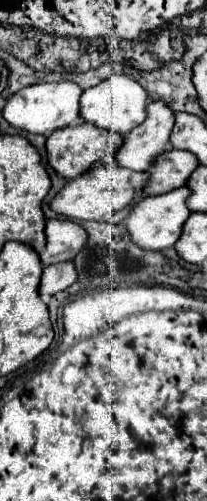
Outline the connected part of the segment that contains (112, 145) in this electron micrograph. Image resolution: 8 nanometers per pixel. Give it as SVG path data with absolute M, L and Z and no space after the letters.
M88 122L76 124L76 126L66 126L58 132L52 132L46 142L48 150L48 164L64 178L76 178L90 170L96 162L102 162L104 156L114 154L122 146L122 136L120 134L110 134L110 130L102 130L98 126L90 126Z

